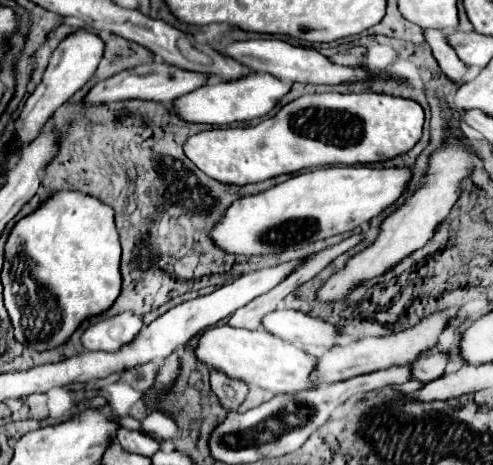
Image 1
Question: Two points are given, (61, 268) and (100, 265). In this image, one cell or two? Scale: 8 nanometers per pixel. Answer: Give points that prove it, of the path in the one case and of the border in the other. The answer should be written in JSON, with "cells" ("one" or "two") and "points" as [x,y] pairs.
{"cells":"one","points":[[82,272]]}

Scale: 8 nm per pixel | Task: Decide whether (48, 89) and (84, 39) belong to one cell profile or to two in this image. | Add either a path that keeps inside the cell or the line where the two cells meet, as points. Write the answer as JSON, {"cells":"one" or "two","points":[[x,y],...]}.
{"cells":"one","points":[[67,63]]}

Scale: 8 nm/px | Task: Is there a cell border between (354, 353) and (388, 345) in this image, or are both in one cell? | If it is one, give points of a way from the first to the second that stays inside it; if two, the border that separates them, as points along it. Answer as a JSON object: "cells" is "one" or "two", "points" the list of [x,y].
{"cells":"one","points":[[371,349]]}

